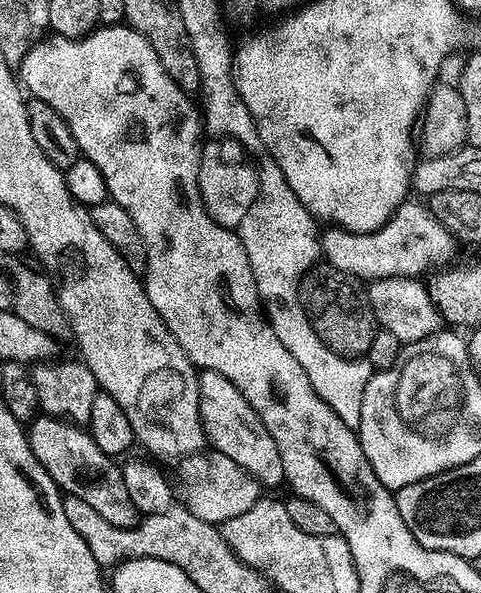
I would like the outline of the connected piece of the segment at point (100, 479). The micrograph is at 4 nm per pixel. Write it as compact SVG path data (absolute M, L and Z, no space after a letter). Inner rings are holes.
M39 416L30 423L27 439L33 448L33 456L41 460L45 472L64 495L81 496L113 528L133 528L140 520L139 509L133 504L125 489L122 465L112 455L101 452L84 427L61 418ZM116 462L116 463L115 463Z

